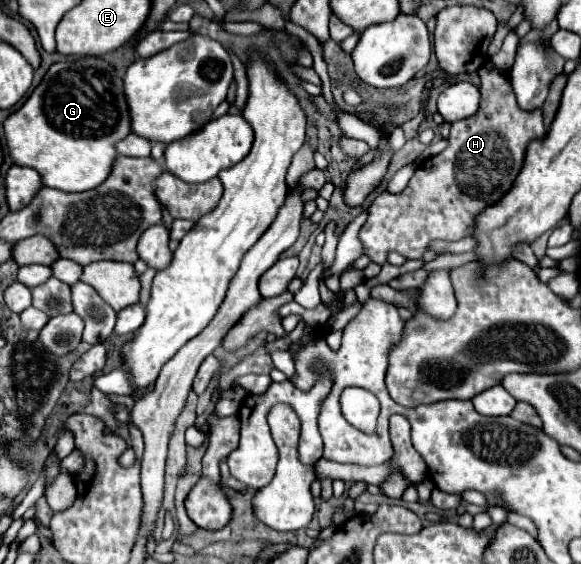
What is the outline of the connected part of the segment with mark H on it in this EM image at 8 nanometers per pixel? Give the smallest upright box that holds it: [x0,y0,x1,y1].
[359,69,545,265]

